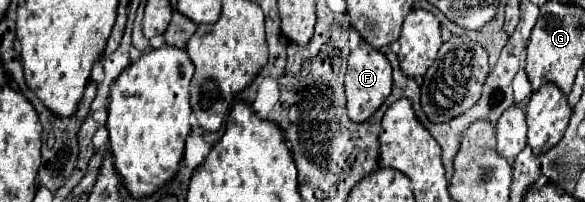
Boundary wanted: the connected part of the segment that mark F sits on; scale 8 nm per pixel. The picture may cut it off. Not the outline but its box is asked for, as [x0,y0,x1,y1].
[345,41,393,123]

